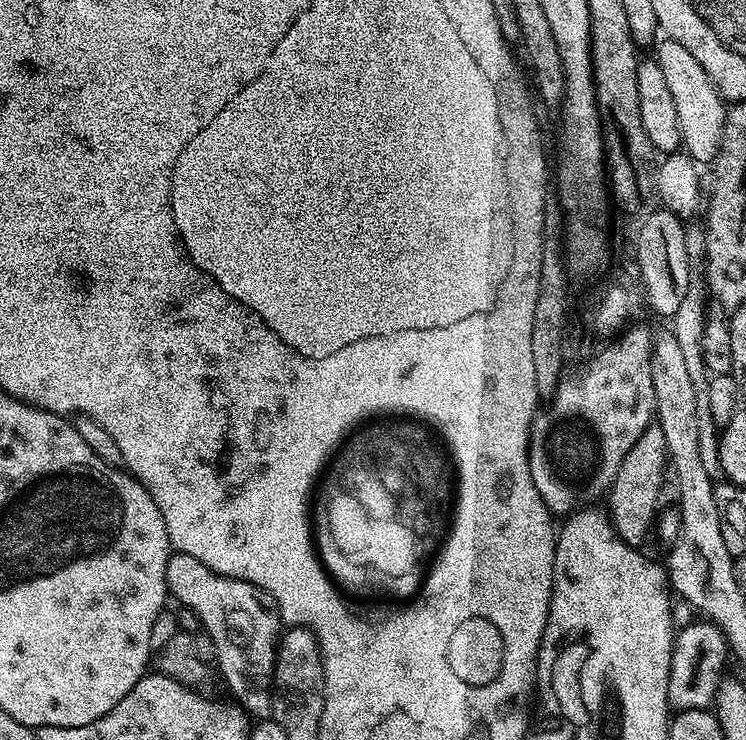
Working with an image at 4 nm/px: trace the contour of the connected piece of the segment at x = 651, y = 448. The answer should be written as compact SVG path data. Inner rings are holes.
M653 422L648 429L630 446L622 466L618 468L616 481L606 493L606 511L614 530L632 548L640 548L647 538L652 523L656 520L656 507L660 504L660 487L664 484L664 468L669 467L668 447L659 424Z

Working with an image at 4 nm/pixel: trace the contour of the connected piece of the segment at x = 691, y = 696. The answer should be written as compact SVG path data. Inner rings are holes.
M703 618L688 623L675 633L670 658L668 707L676 712L711 709L716 691L725 675L724 663L730 660L727 638L718 625Z

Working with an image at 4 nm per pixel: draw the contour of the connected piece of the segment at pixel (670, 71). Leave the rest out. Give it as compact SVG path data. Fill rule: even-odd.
M664 38L655 45L655 48L654 58L658 66L662 66L662 75L666 78L670 95L674 97L674 106L678 110L678 126L682 130L680 143L683 151L697 162L715 161L722 142L722 126L726 111L724 97L714 87L706 70L698 63L698 58L694 58L694 54L686 50L686 46Z

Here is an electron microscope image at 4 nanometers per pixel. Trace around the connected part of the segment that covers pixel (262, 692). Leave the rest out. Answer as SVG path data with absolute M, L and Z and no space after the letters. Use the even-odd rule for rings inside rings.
M173 551L166 562L166 586L173 601L176 599L182 607L189 608L208 627L220 672L232 691L231 699L249 717L271 717L273 672L282 635L280 611L274 598L250 582L226 578L198 562L198 558L177 551Z

